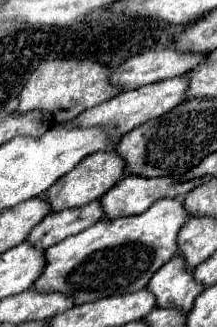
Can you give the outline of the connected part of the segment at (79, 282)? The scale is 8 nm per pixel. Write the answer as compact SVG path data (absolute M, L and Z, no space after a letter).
M160 199L136 217L98 221L82 233L66 237L44 251L46 267L32 289L38 293L64 293L72 297L74 305L140 291L148 285L152 275L174 257L176 235L186 221L188 213L180 199Z

